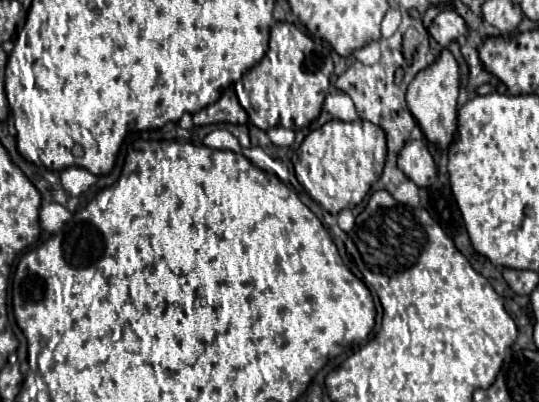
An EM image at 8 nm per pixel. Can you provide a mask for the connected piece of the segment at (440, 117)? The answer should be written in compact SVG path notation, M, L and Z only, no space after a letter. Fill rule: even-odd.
M448 49L442 51L438 61L428 69L420 71L414 81L408 85L406 91L406 105L416 119L418 127L422 129L424 137L434 143L440 151L448 149L450 143L456 139L456 99L460 89L460 69L456 59Z

